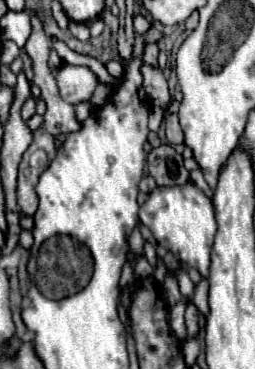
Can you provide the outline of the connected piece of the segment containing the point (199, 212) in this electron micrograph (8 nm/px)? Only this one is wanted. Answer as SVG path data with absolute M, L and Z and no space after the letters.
M192 181L176 189L156 187L148 201L140 207L140 221L152 231L156 243L168 249L178 261L198 269L202 277L208 275L210 251L216 235L214 207L212 201Z

